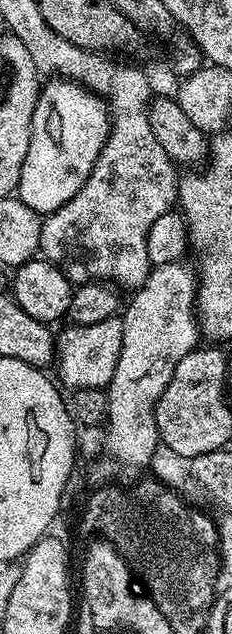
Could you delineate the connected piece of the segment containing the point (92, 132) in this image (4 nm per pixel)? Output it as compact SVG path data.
M62 77L44 82L33 109L29 153L21 165L17 198L40 217L61 209L85 185L108 134L109 107L102 95Z

